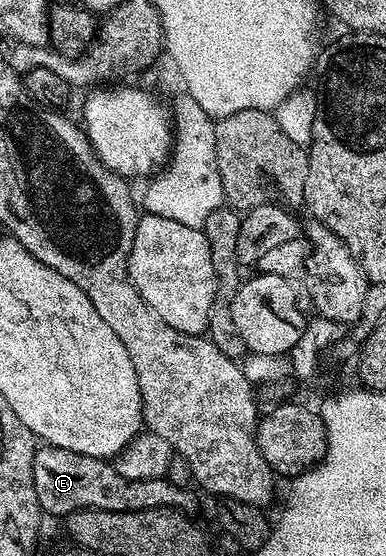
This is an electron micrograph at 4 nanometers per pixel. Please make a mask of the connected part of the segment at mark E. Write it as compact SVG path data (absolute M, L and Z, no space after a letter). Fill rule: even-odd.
M52 446L38 447L33 463L33 481L35 482L35 498L39 502L42 513L49 515L50 512L58 518L64 518L79 508L98 508L112 512L138 512L144 508L176 508L178 512L186 514L196 513L197 508L196 498L187 489L172 484L172 479L128 480L113 468L109 460L96 460L87 454L75 454L71 450Z

